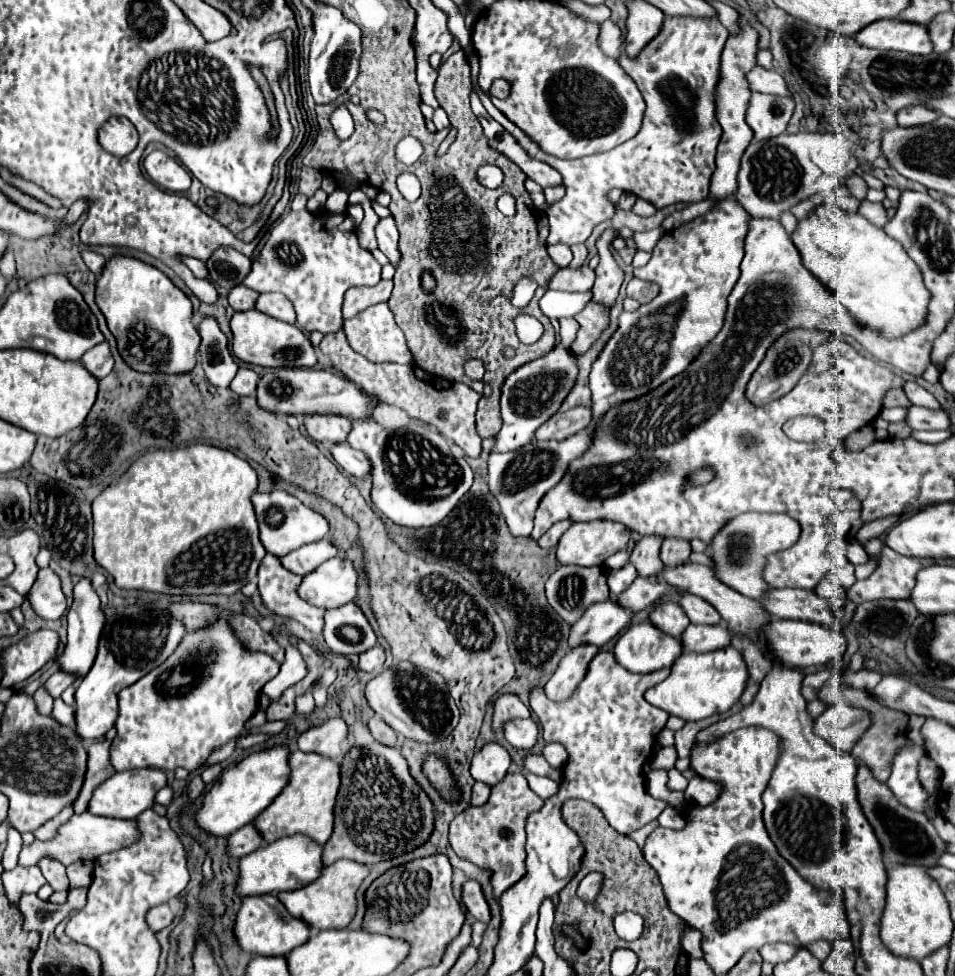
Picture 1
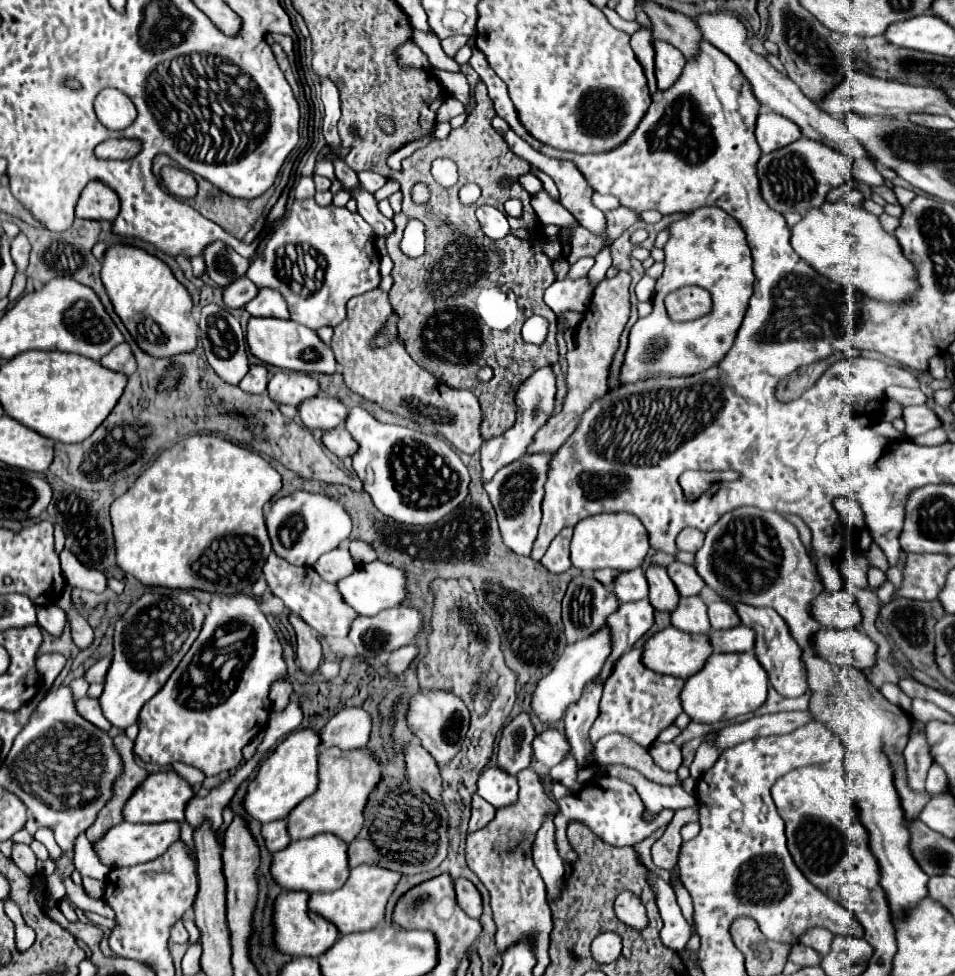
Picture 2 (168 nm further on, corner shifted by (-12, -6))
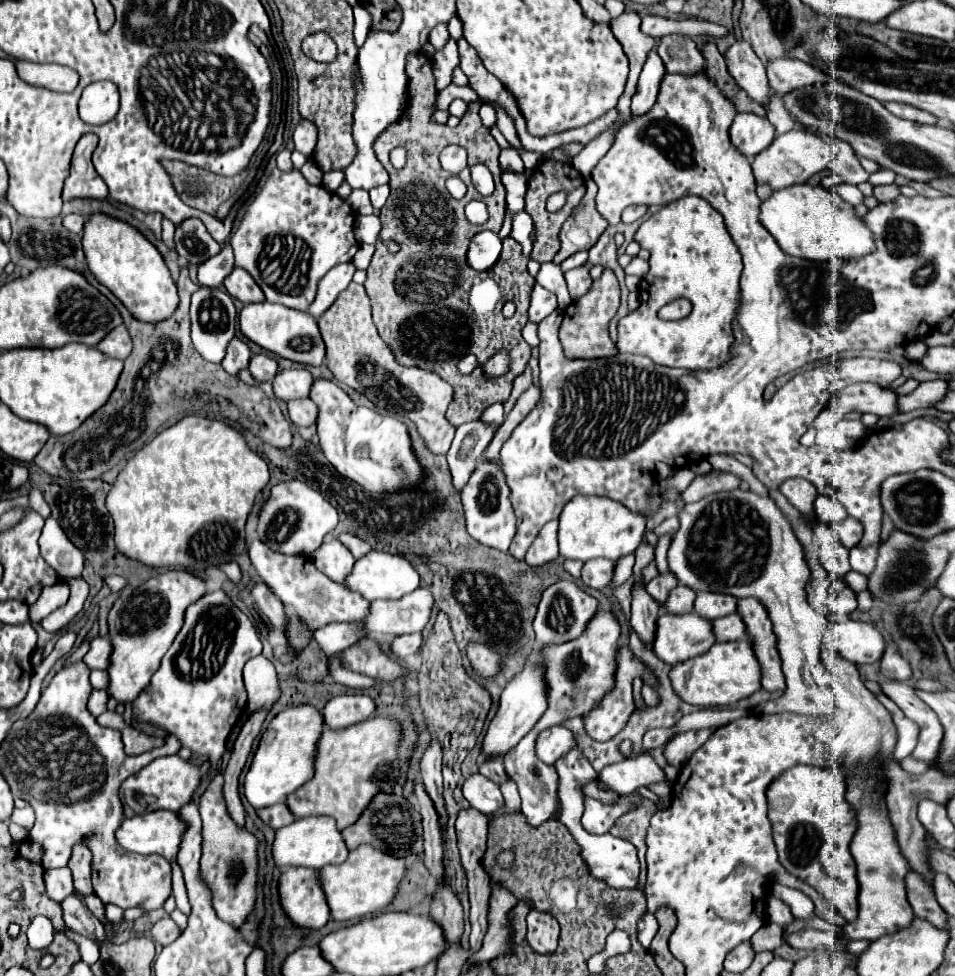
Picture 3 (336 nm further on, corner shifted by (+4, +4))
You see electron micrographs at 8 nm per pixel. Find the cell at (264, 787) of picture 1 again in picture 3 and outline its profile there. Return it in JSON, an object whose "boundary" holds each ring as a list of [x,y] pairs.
{"boundary":[[[312,706],[288,708],[268,724],[244,780],[244,796],[256,810],[284,802],[290,792],[298,790],[302,784],[308,782],[314,772],[316,742],[322,730],[322,716]]]}

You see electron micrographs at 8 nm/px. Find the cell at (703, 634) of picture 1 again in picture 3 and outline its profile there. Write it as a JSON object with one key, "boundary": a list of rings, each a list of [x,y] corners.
{"boundary":[[[736,612],[712,620],[712,632],[716,636],[716,642],[732,642],[746,638],[746,626]]]}

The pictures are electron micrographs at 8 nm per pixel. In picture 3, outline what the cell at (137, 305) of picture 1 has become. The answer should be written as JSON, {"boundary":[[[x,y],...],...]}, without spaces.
{"boundary":[[[92,214],[84,224],[82,246],[86,262],[94,278],[104,284],[140,322],[168,320],[178,308],[176,284],[170,278],[160,252],[130,224],[114,220],[104,214]]]}

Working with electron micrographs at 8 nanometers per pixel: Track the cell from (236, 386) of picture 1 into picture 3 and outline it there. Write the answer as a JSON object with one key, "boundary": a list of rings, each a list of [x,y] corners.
{"boundary":[[[234,338],[234,340],[232,340],[232,344],[230,344],[230,346],[228,346],[228,350],[226,350],[226,360],[222,362],[222,368],[224,368],[228,374],[238,376],[242,370],[246,370],[246,368],[248,368],[250,358],[252,358],[250,348],[248,348],[242,340]]]}

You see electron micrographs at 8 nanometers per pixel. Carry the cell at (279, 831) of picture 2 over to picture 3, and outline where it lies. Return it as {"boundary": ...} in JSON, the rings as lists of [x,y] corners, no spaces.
{"boundary":[[[276,804],[276,806],[262,808],[262,810],[258,810],[258,816],[272,830],[278,830],[282,826],[288,826],[288,824],[292,824],[296,820],[292,816],[292,812],[288,812],[288,806],[286,804]]]}

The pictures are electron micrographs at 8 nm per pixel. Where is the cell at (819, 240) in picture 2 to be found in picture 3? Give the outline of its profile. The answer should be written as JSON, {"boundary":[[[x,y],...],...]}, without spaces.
{"boundary":[[[798,184],[774,192],[762,202],[760,220],[788,256],[806,258],[812,262],[830,262],[860,260],[876,252],[874,236],[868,226],[864,226],[864,220],[854,214],[854,206],[824,186]]]}

